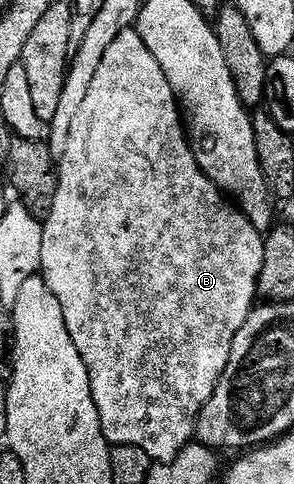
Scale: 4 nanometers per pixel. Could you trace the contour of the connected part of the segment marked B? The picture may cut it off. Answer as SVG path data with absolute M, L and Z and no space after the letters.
M135 27L122 30L122 34L118 34L118 38L114 38L114 42L110 42L106 49L102 63L98 65L94 83L90 85L90 91L86 93L86 99L70 126L66 154L59 157L58 171L58 190L54 194L50 210L42 220L44 237L39 271L46 286L50 286L54 298L58 298L62 306L62 318L66 318L66 330L70 330L70 338L74 346L78 346L82 362L86 362L94 406L98 406L98 418L102 422L104 437L108 439L109 445L138 446L138 450L146 450L146 454L150 454L153 462L168 464L184 447L193 443L196 420L214 394L226 370L226 362L230 362L230 350L234 346L238 330L242 330L246 318L257 303L256 287L262 274L264 236L220 188L214 186L210 178L206 178L206 174L198 166L182 123L182 113L174 90L170 90L170 82L166 82L162 66L158 66L154 54L146 50L146 42L142 42Z

